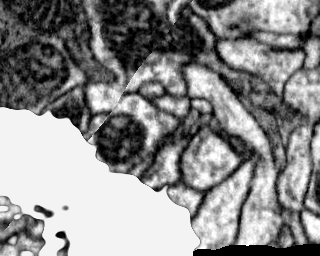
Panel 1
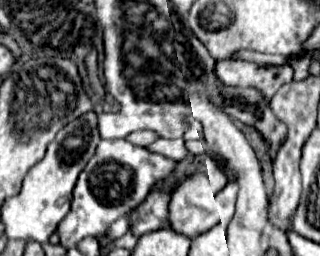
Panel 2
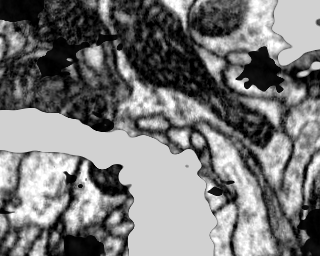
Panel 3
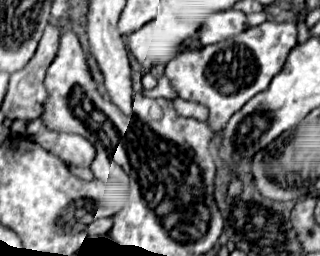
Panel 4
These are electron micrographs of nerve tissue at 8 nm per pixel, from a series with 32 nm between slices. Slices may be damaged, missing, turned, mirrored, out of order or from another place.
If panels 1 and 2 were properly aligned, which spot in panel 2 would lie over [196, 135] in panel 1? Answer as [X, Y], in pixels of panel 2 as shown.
[189, 176]

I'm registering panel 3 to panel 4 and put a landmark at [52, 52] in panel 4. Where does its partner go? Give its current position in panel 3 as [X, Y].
[289, 172]

